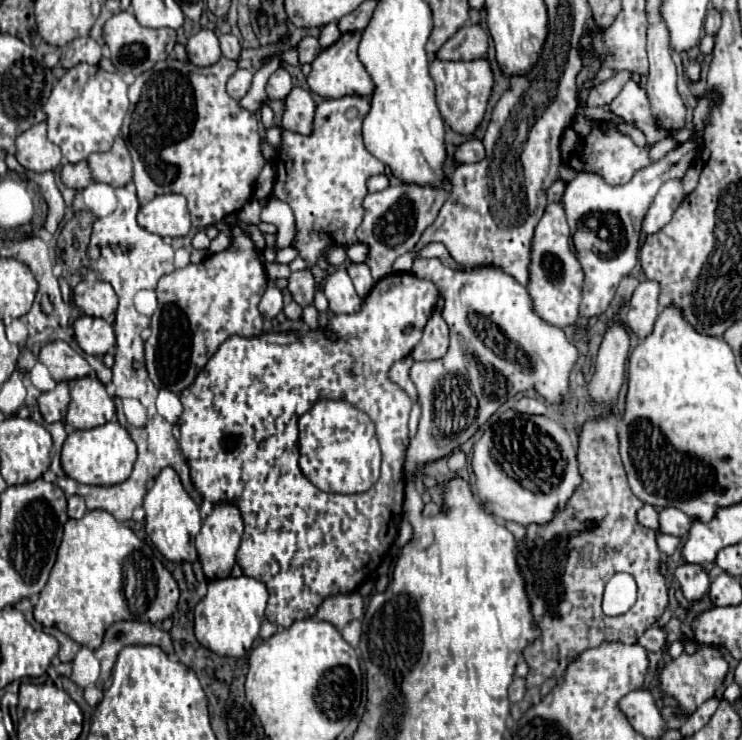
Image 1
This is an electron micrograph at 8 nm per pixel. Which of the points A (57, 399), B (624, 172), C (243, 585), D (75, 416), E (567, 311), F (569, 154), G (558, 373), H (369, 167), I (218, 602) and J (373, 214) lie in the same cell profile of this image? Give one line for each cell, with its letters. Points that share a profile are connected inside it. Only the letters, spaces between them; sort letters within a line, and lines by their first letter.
A
B F
C I
D
E
G
H
J

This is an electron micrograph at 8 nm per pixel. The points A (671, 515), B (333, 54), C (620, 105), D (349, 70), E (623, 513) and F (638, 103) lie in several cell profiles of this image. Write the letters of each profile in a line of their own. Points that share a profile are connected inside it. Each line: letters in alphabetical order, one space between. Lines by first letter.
A
B D
C F
E

